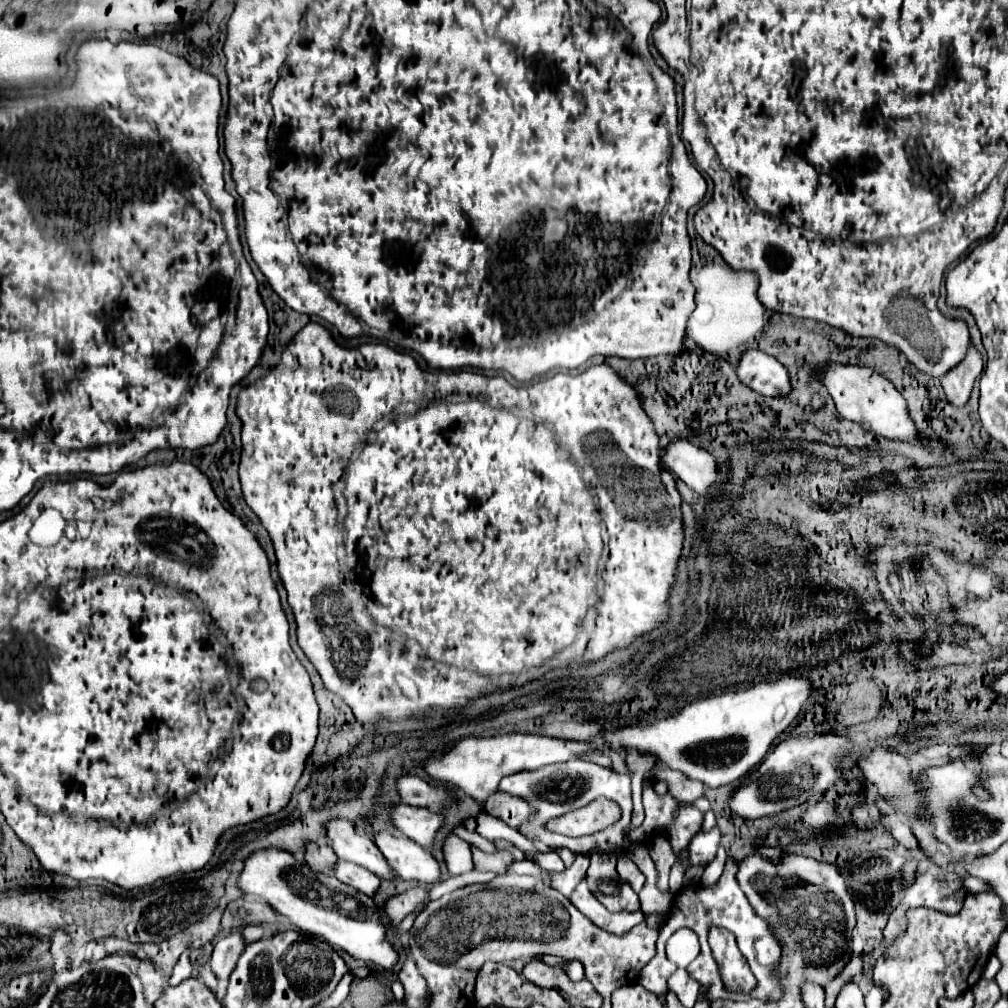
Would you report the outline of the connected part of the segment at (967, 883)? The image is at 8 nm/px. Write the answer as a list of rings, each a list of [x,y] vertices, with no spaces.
[[[970,875],[965,879],[962,891],[966,891],[969,893],[980,893],[982,891],[994,892],[990,885],[984,883],[984,881],[982,881],[981,879]]]

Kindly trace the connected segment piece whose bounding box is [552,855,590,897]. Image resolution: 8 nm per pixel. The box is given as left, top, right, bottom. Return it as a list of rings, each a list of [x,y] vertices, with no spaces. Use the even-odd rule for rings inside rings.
[[[578,855],[578,857],[576,857],[576,863],[574,863],[570,869],[566,869],[566,871],[562,871],[560,875],[554,875],[554,877],[552,877],[552,887],[558,889],[562,895],[570,897],[572,891],[576,889],[576,885],[584,879],[586,869],[588,869],[588,861],[590,861],[590,857]]]

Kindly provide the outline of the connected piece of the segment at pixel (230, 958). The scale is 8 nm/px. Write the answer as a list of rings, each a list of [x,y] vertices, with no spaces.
[[[234,931],[234,933],[226,935],[224,939],[220,939],[214,945],[214,953],[210,957],[212,973],[218,979],[228,979],[230,973],[234,971],[236,961],[238,961],[238,957],[240,957],[242,951],[244,951],[244,941],[242,941],[242,937],[240,937],[238,931]]]

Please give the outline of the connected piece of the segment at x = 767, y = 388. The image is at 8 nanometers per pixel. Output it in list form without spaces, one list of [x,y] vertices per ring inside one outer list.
[[[756,349],[742,355],[736,373],[744,385],[764,397],[782,397],[792,391],[788,369],[774,357]]]

